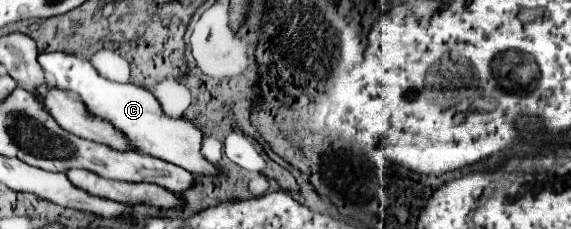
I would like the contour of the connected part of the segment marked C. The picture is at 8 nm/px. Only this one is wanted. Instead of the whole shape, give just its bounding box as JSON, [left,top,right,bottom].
[38,52,218,176]

